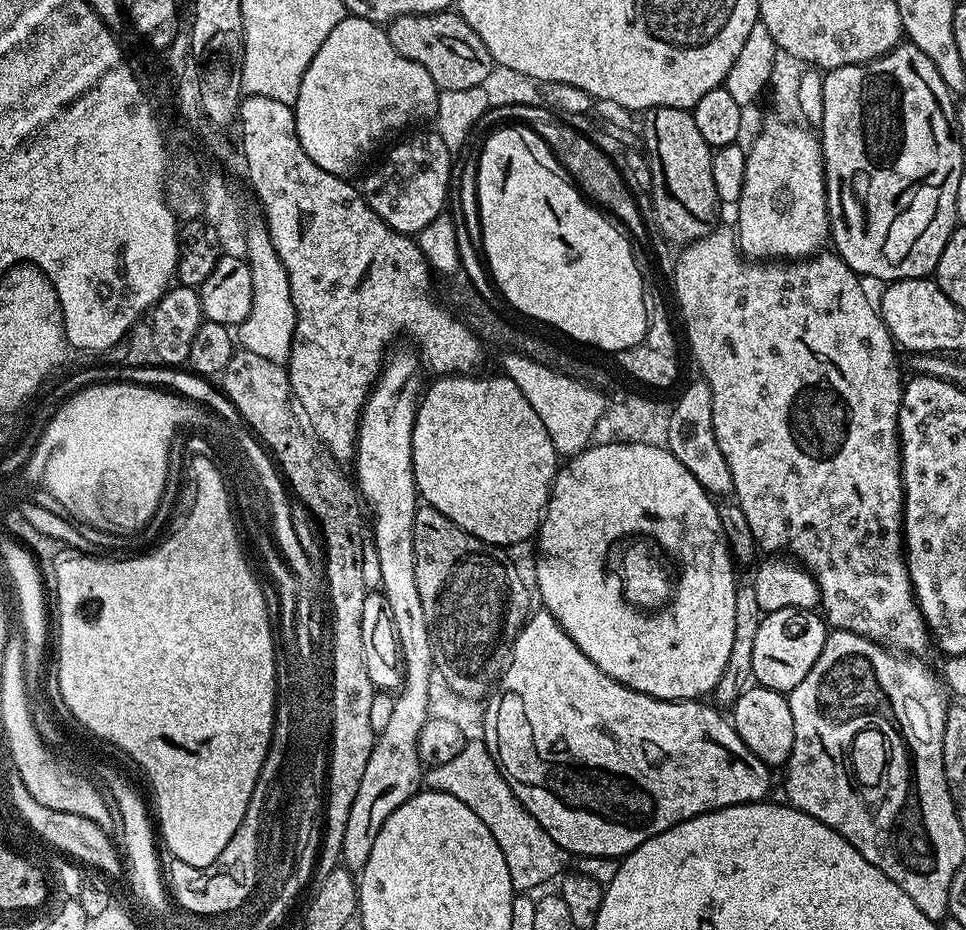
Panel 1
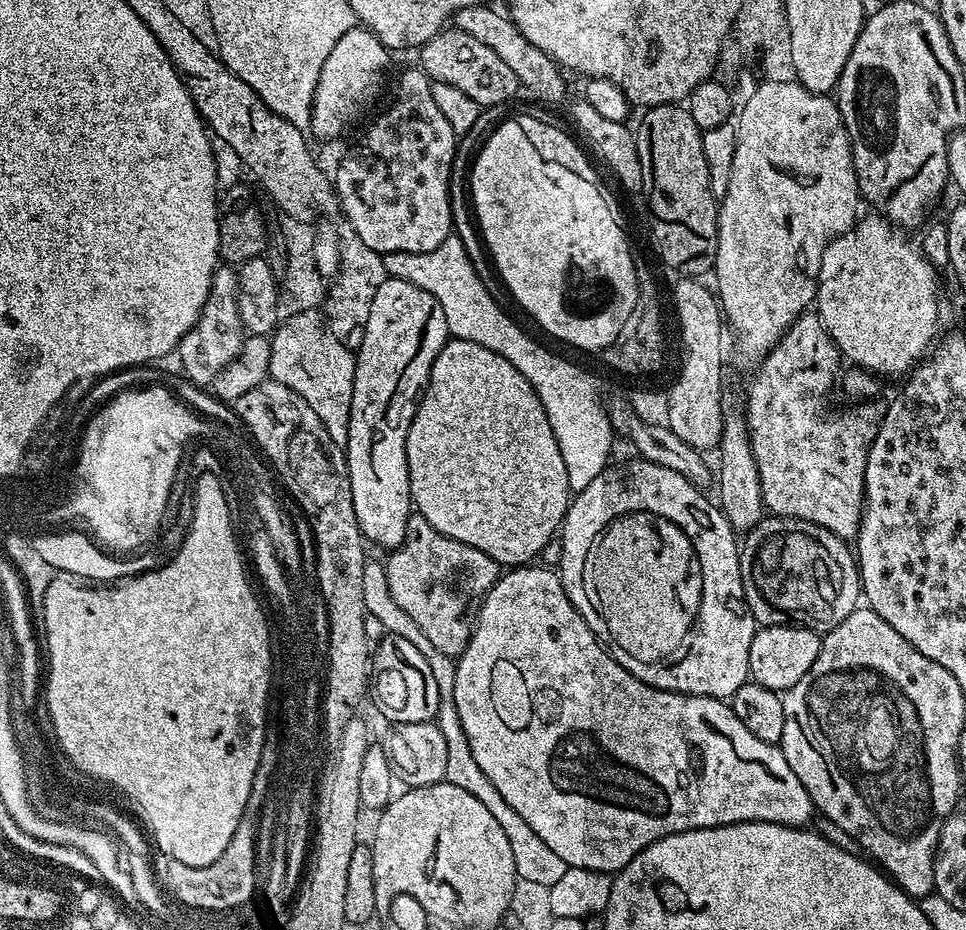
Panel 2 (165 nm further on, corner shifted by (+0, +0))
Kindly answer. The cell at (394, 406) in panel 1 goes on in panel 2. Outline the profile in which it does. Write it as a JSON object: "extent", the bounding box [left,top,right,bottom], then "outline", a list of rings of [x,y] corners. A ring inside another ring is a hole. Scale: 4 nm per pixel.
{"extent":[346,278,450,550],"outline":[[[384,278],[376,289],[371,290],[369,316],[363,330],[362,344],[355,349],[354,398],[350,402],[350,434],[346,445],[350,494],[354,498],[354,514],[365,541],[369,545],[377,544],[383,550],[391,550],[404,541],[406,522],[414,512],[406,462],[406,438],[416,405],[427,385],[432,363],[450,337],[446,314],[442,314],[438,298],[434,298],[434,294],[426,294],[426,290],[414,286],[414,282],[391,278]]]}

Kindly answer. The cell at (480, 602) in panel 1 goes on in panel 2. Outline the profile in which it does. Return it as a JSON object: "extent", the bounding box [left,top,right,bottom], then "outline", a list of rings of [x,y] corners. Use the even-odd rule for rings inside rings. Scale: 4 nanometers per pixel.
{"extent":[384,514,501,658],"outline":[[[418,514],[409,516],[404,541],[391,549],[387,556],[384,570],[390,594],[395,602],[398,602],[398,606],[408,613],[411,621],[426,634],[435,649],[442,650],[443,654],[453,658],[459,657],[472,637],[474,609],[500,579],[501,565],[497,564],[494,558],[490,558],[490,554],[482,554],[482,550],[474,550],[474,546],[466,546],[466,542],[458,542],[434,530],[434,526],[430,526],[430,522],[426,522],[426,518]]]}

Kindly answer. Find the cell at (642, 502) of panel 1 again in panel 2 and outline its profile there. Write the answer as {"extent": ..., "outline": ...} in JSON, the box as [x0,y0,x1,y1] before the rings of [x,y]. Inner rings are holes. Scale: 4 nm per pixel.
{"extent":[558,458,758,698],"outline":[[[633,458],[605,468],[602,474],[598,474],[598,478],[594,478],[594,482],[590,482],[590,486],[586,486],[586,490],[571,497],[568,513],[564,515],[563,525],[558,533],[561,542],[558,571],[570,602],[578,610],[578,614],[582,614],[586,626],[590,626],[590,630],[600,639],[601,644],[630,674],[650,686],[665,688],[668,692],[730,698],[743,684],[749,683],[750,642],[758,631],[758,625],[744,597],[737,533],[728,524],[728,519],[719,507],[713,501],[711,504],[700,492],[703,491],[686,478],[682,478],[682,474],[643,458]]]}

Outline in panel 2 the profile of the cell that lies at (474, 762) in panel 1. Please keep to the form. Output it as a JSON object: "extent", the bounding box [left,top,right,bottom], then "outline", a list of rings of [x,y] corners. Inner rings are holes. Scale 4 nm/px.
{"extent":[436,706,567,888],"outline":[[[439,706],[436,713],[436,723],[439,729],[443,732],[443,738],[447,742],[446,756],[446,774],[445,781],[454,786],[459,786],[462,790],[474,795],[482,806],[494,815],[498,821],[498,826],[506,833],[506,838],[509,839],[510,850],[513,851],[514,864],[517,877],[524,880],[535,881],[548,888],[557,883],[567,868],[566,863],[546,845],[546,842],[540,839],[538,834],[535,834],[531,829],[530,824],[504,798],[498,793],[494,784],[490,782],[486,774],[482,773],[478,764],[470,754],[470,744],[466,739],[464,729],[462,729],[461,718],[458,716],[458,708],[448,708],[448,706]]]}

